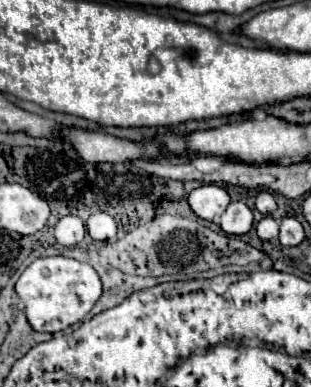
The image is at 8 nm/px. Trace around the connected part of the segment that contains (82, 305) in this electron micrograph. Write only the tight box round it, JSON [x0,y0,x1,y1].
[16,257,102,333]

